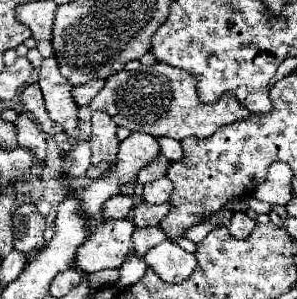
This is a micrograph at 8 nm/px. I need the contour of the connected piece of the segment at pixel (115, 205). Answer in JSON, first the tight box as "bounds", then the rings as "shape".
{"bounds":[108,195,136,219],"shape":[[[116,195],[116,199],[108,201],[108,217],[110,219],[124,219],[130,217],[136,203],[132,195]]]}

